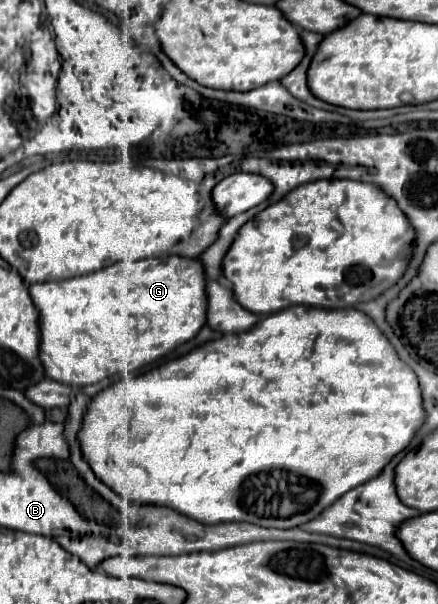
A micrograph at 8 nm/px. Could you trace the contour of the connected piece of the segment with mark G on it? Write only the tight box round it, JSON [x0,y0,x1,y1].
[27,257,205,385]

